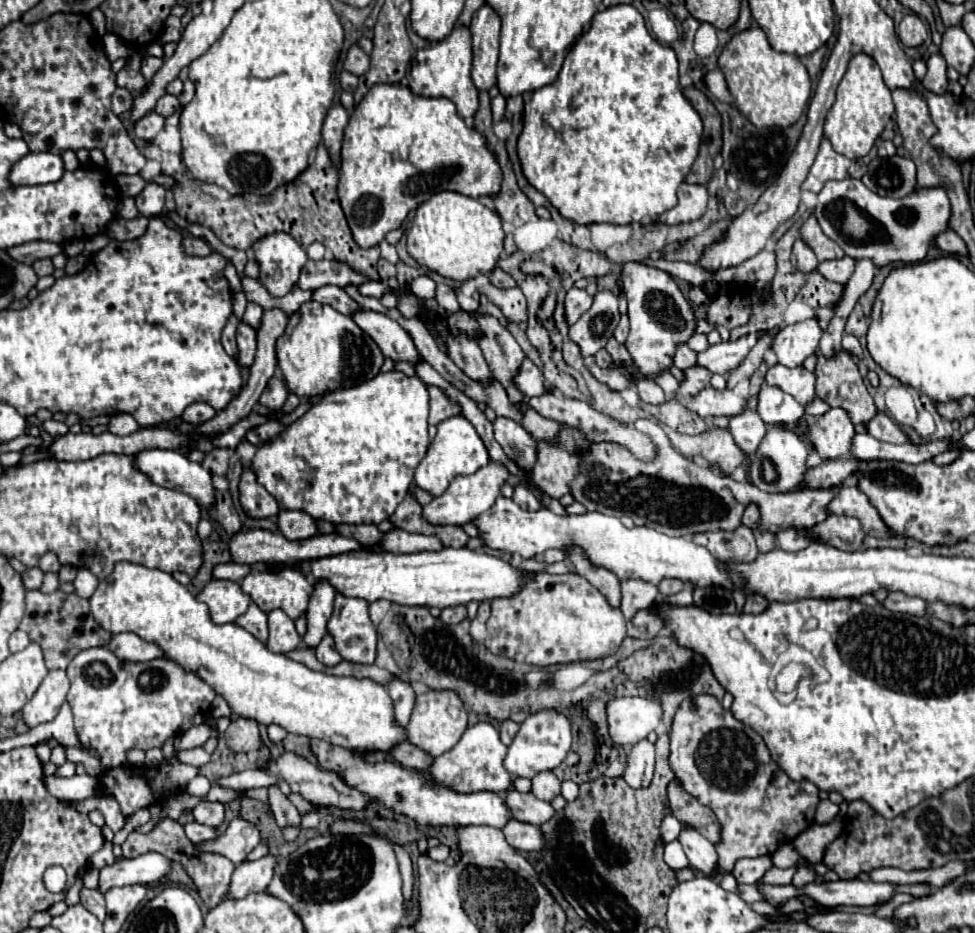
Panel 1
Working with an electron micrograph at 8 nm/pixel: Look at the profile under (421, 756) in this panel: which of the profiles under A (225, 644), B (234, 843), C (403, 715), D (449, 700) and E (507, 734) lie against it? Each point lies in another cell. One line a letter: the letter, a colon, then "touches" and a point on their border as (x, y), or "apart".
A: touches (396, 746)
B: apart
C: apart
D: touches (421, 748)
E: apart

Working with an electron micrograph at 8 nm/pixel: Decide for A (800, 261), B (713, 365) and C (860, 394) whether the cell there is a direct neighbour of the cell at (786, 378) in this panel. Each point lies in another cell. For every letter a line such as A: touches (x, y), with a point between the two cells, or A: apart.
A: apart
B: apart
C: touches (814, 384)

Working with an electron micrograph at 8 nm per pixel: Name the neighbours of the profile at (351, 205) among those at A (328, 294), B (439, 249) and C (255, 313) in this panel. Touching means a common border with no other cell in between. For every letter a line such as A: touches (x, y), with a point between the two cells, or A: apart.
A: apart
B: touches (445, 190)
C: apart

